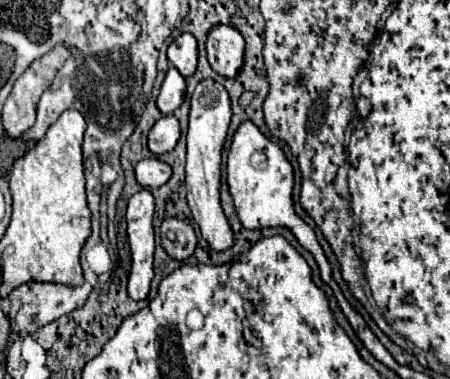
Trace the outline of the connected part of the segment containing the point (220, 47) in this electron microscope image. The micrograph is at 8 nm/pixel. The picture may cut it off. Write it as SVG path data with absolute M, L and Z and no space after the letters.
M215 25L207 33L207 59L223 77L235 77L243 65L245 41L233 25Z

